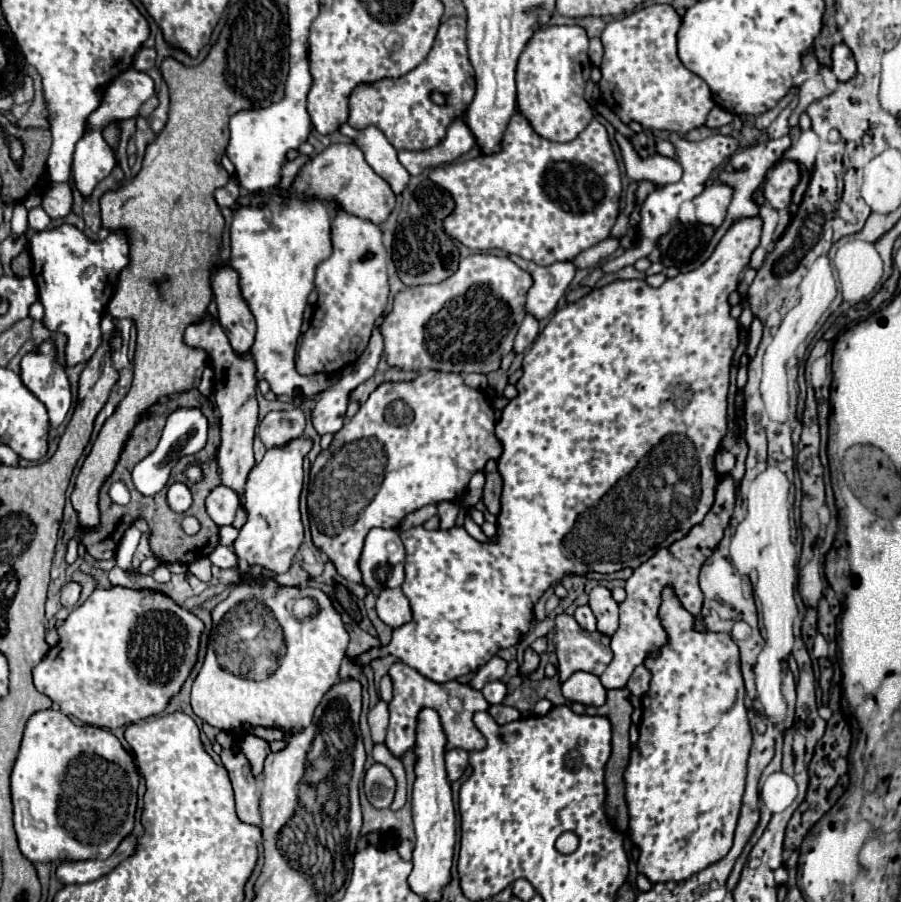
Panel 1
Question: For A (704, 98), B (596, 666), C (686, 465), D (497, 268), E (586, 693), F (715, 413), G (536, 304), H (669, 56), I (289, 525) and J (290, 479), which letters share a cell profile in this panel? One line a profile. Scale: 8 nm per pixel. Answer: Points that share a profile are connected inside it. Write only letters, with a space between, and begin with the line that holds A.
A H
B
C F
D
E
G
I J

